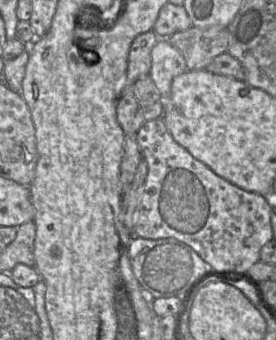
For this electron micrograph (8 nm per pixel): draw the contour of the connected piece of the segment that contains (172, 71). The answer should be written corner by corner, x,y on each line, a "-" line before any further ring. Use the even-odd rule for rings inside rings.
159,38
151,51
150,76
162,99
168,98
174,77
188,70
182,53
167,38

